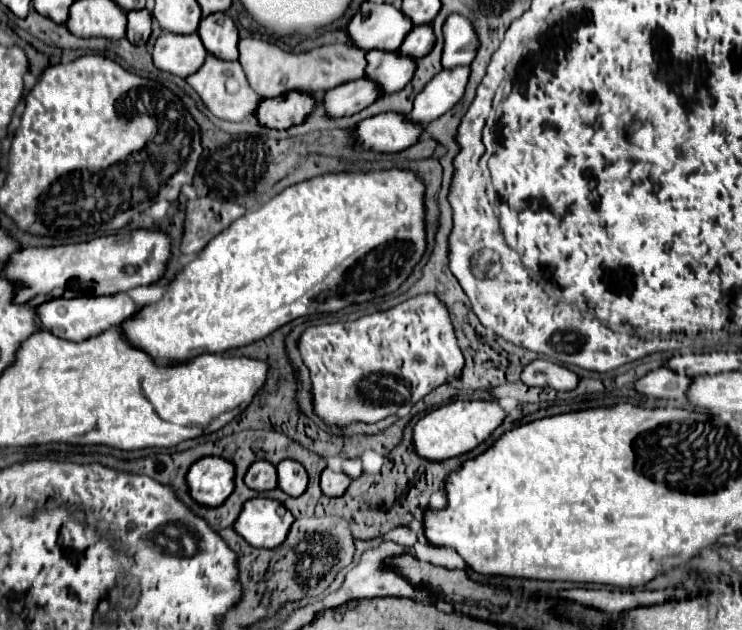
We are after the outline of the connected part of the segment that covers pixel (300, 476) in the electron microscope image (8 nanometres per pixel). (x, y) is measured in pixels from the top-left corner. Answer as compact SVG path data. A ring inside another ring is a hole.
M283 460L277 464L279 488L289 496L301 496L307 488L307 470L295 460Z

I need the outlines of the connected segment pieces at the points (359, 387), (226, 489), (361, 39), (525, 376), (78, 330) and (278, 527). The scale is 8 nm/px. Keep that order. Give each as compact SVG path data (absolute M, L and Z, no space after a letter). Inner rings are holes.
M419 294L407 302L379 314L363 316L355 322L337 322L311 326L299 340L299 352L307 368L311 370L313 404L317 416L333 426L345 426L349 422L377 422L405 404L415 404L433 388L457 378L463 370L463 354L457 346L449 312L435 294Z
M207 456L197 460L187 474L191 496L203 506L223 504L235 488L233 478L235 466L219 456Z
M365 2L347 26L351 42L363 50L399 50L411 32L411 20L391 4Z
M533 360L523 368L521 382L525 382L527 386L539 386L539 388L573 390L579 384L579 376L549 360Z
M115 294L115 296L99 296L99 298L59 298L51 300L47 304L41 304L37 308L37 316L41 320L43 330L51 330L59 338L67 338L71 342L79 342L83 338L101 334L109 328L119 328L127 318L133 318L141 306L137 306L127 294Z
M251 498L245 502L233 528L255 548L277 548L295 522L293 514L277 500Z

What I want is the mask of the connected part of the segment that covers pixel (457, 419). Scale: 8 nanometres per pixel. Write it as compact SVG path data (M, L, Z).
M457 400L457 402L445 404L429 414L425 414L415 424L415 428L413 428L415 452L429 462L441 462L447 458L461 456L465 452L471 452L483 440L487 440L491 436L491 432L503 422L503 418L505 418L505 410L497 402Z

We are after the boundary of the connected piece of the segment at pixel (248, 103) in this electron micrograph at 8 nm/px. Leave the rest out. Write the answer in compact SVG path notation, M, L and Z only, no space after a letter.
M209 54L205 64L195 74L191 74L187 78L187 82L195 88L195 92L203 98L207 108L217 118L223 118L223 120L229 120L229 122L241 122L243 118L253 116L259 102L263 100L263 98L259 98L259 94L255 94L255 90L251 90L247 76L243 74L243 68L237 60L227 62L227 60L221 60L221 58L215 58L215 56Z

